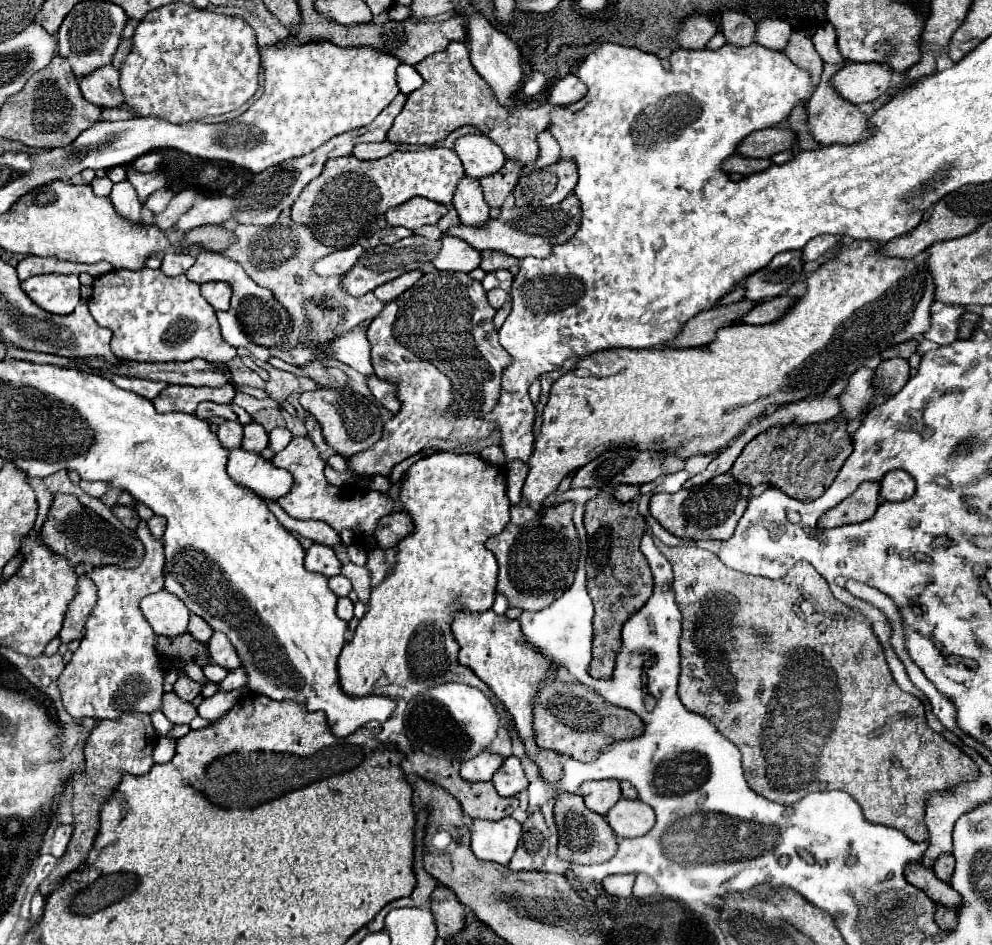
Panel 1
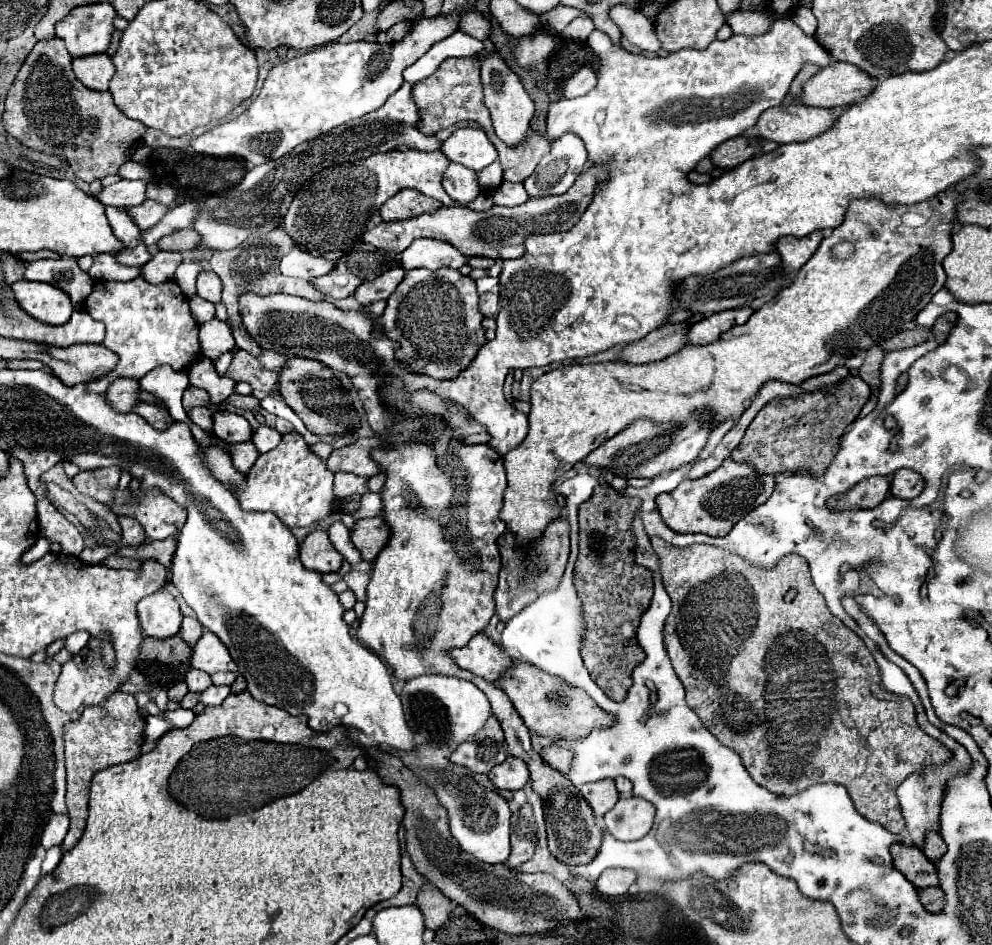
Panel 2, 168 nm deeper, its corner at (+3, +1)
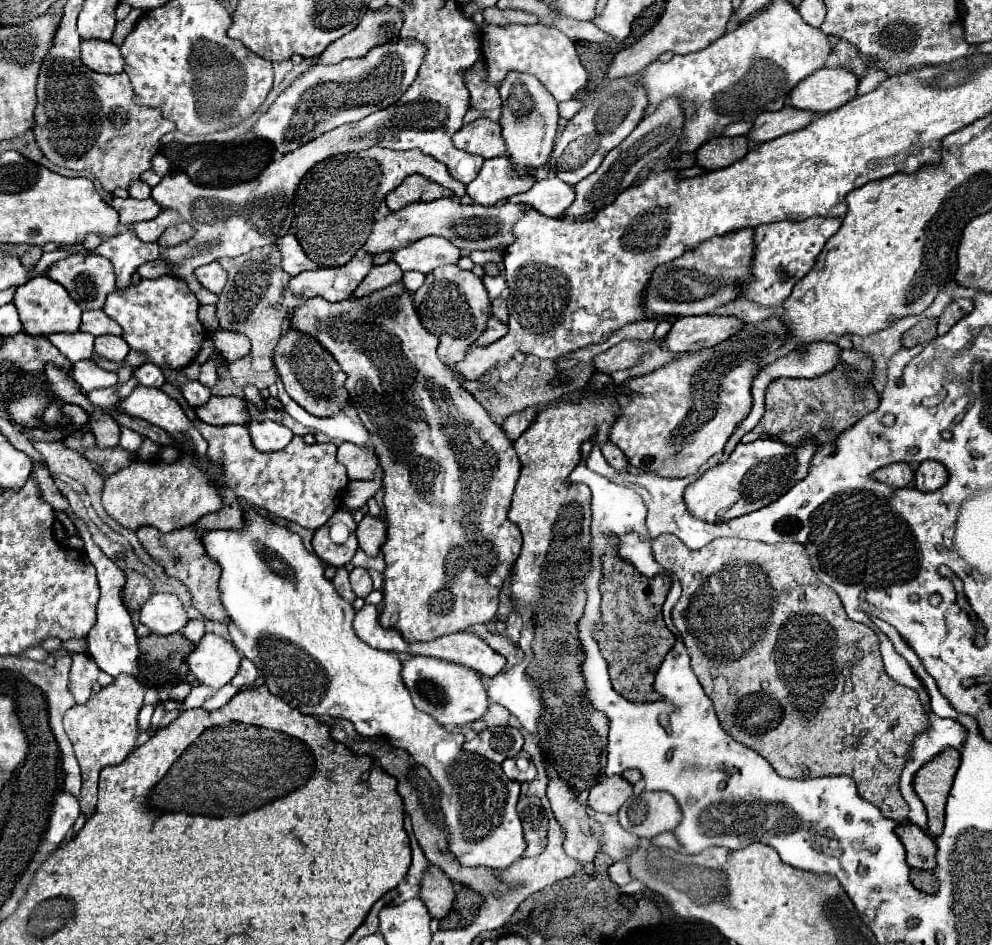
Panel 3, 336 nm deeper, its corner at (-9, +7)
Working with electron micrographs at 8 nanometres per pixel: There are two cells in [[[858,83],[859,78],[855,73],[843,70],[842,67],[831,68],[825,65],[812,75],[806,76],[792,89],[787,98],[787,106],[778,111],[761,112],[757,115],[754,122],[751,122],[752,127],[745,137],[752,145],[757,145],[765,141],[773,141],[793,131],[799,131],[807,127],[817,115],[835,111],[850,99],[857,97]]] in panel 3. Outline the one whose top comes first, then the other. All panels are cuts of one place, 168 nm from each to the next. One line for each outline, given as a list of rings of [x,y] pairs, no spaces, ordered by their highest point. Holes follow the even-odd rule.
[[[825,65],[792,89],[787,106],[817,115],[829,113],[857,97],[858,83],[855,73]]]
[[[791,106],[782,107],[778,111],[761,112],[754,122],[751,122],[752,127],[745,137],[752,145],[773,141],[807,127],[816,116],[817,114]]]

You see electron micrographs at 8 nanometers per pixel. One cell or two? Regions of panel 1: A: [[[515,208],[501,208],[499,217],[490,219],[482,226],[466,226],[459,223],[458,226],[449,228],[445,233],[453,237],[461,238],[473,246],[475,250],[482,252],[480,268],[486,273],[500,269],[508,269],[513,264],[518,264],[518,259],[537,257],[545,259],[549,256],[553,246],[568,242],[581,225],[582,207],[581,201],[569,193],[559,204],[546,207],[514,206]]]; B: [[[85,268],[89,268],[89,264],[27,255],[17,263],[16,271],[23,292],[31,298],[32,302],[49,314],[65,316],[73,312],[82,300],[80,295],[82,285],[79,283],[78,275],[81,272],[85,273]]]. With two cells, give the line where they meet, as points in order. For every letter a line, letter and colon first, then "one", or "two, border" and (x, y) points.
A: two, border (482, 252), (484, 250), (496, 250), (518, 258)
B: two, border (77, 275), (47, 273), (32, 275), (21, 281)

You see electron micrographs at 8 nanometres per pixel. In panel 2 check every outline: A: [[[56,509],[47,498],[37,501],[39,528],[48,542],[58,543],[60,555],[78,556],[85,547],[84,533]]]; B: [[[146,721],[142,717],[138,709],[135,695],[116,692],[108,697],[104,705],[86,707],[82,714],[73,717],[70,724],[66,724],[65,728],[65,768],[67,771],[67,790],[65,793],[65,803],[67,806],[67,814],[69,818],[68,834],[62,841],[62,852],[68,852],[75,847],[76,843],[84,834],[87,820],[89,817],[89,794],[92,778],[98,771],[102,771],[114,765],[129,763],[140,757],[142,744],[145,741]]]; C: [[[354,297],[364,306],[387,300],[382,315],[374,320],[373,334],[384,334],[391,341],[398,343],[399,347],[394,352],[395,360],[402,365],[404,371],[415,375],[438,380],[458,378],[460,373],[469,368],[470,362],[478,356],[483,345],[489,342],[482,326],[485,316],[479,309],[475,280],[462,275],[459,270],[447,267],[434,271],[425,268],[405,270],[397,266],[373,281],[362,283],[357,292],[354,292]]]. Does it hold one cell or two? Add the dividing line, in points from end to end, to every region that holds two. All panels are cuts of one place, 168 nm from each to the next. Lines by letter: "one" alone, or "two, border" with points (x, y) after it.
A: one
B: one
C: two, border (407, 270), (397, 285), (387, 300)

